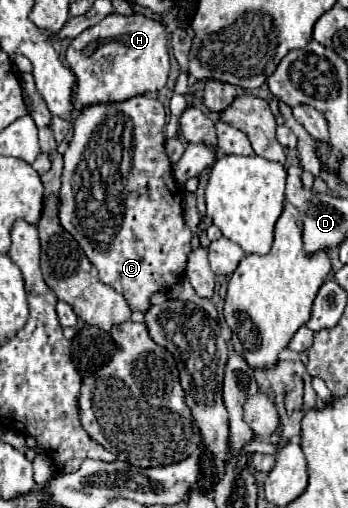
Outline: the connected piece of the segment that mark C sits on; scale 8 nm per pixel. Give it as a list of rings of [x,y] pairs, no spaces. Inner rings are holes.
[[[138,95],[132,97],[124,103],[108,103],[108,105],[96,105],[96,107],[84,107],[84,111],[78,113],[74,121],[74,137],[64,153],[64,171],[62,171],[62,189],[60,189],[60,225],[80,243],[82,251],[90,259],[90,263],[98,269],[98,277],[104,285],[110,285],[118,293],[122,293],[130,305],[132,311],[146,311],[150,307],[150,297],[158,291],[170,291],[176,283],[184,279],[184,267],[188,265],[188,255],[190,255],[190,241],[192,241],[192,231],[184,223],[182,217],[182,197],[184,189],[174,181],[172,175],[172,165],[170,159],[164,151],[164,127],[166,127],[166,111],[160,101],[154,97]]]

